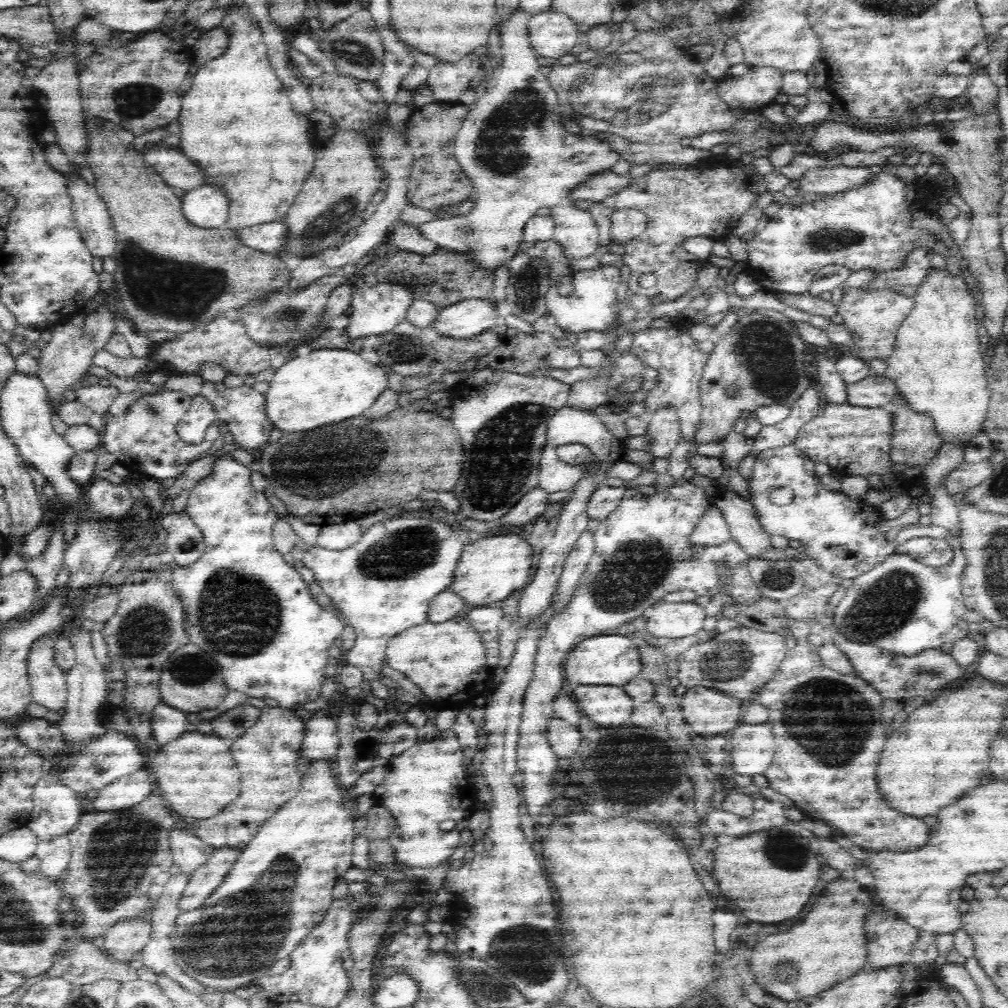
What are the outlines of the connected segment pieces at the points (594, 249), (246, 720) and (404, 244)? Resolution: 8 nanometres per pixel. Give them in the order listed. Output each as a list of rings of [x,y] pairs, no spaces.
[[[558,205],[551,209],[550,215],[555,222],[553,240],[560,245],[568,261],[576,262],[596,256],[600,265],[608,264],[616,268],[624,266],[622,258],[599,253],[598,229],[588,209]]]
[[[240,704],[236,708],[230,710],[222,708],[222,710],[226,712],[210,720],[210,726],[214,734],[218,734],[218,738],[226,740],[238,740],[242,734],[246,734],[246,730],[250,730],[250,726],[258,722],[258,718],[262,715],[262,710],[250,704]]]
[[[398,222],[391,229],[388,240],[395,250],[399,249],[428,256],[438,247],[436,243],[424,237],[417,227]]]

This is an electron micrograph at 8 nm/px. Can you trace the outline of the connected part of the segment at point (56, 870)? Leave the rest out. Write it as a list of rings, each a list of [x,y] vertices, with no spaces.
[[[67,835],[59,836],[50,842],[37,841],[35,856],[39,860],[38,874],[46,876],[46,879],[56,880],[56,876],[65,872],[71,852]]]

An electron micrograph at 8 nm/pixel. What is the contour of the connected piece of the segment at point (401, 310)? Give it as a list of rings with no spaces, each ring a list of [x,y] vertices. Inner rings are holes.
[[[370,281],[357,286],[347,312],[350,317],[347,327],[348,336],[362,338],[362,336],[392,332],[395,326],[407,320],[407,312],[415,300],[416,298],[409,288],[398,284]]]

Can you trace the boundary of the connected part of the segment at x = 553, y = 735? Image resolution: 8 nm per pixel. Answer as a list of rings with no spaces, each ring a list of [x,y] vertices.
[[[556,717],[550,719],[548,725],[548,740],[552,744],[552,750],[558,758],[562,760],[570,760],[578,748],[580,748],[580,732],[578,728],[574,728],[568,722],[556,720]]]

